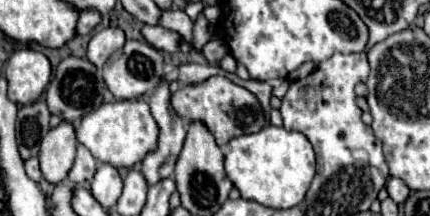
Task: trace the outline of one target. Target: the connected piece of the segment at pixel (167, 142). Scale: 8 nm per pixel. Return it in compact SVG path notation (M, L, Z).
M161 82L149 100L151 106L151 114L159 124L159 148L153 154L147 154L145 160L141 162L143 168L143 176L149 184L159 182L161 178L169 178L173 176L177 158L181 154L181 146L185 142L185 122L175 114L175 110L171 108L169 102L171 94L169 94L169 84Z

